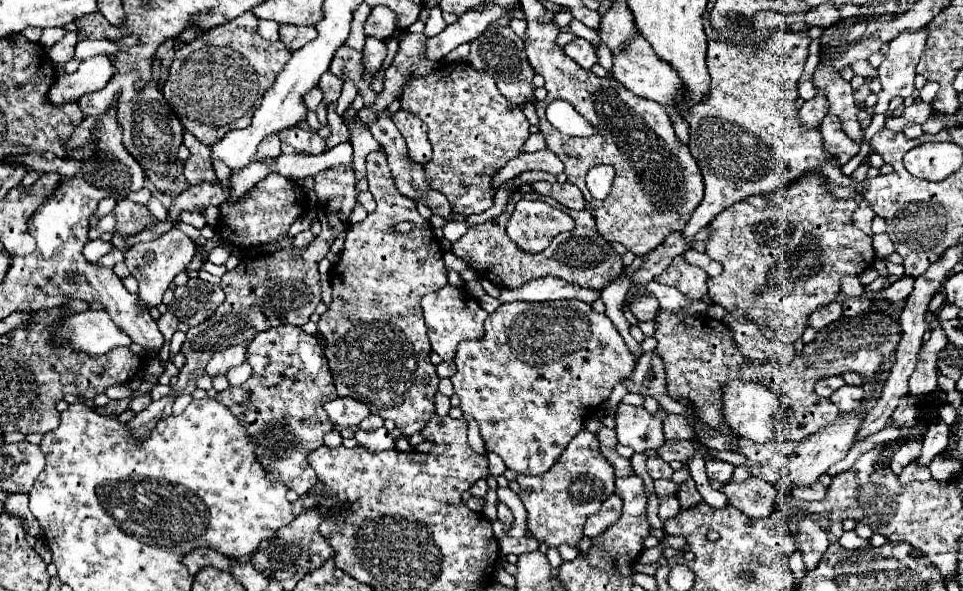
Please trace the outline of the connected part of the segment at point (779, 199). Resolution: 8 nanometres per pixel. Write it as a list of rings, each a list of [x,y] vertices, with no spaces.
[[[806,174],[802,176],[794,186],[790,186],[788,190],[784,192],[774,192],[774,194],[766,194],[766,196],[750,196],[742,202],[736,202],[734,206],[726,208],[724,212],[720,212],[712,222],[712,234],[710,238],[706,240],[706,254],[710,258],[714,258],[716,262],[720,262],[724,266],[722,274],[714,276],[714,278],[708,278],[708,294],[712,298],[714,304],[720,304],[724,306],[728,312],[734,312],[736,316],[748,316],[752,318],[756,324],[760,324],[764,330],[766,330],[766,336],[776,336],[784,342],[794,342],[798,336],[802,336],[804,328],[806,328],[806,318],[820,306],[826,306],[828,302],[832,302],[838,292],[840,292],[840,276],[842,274],[860,274],[864,272],[866,268],[870,268],[874,264],[874,248],[872,248],[872,238],[866,236],[862,230],[858,230],[852,222],[852,214],[854,210],[858,208],[858,204],[854,200],[838,200],[834,198],[830,192],[828,192],[828,186],[824,182],[824,178],[820,176],[814,176],[814,174]]]

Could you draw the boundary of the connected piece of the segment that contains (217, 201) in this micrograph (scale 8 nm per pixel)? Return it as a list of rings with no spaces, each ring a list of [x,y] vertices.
[[[204,182],[200,186],[190,186],[188,190],[184,190],[182,194],[178,194],[172,200],[172,204],[168,208],[168,218],[164,222],[156,222],[154,228],[140,232],[138,236],[130,236],[130,240],[124,240],[126,248],[134,246],[136,242],[146,242],[146,240],[154,240],[154,238],[162,236],[166,230],[170,230],[176,224],[180,214],[200,212],[202,208],[208,208],[208,206],[220,206],[226,198],[228,198],[228,190],[220,190],[218,182],[214,182],[214,184]]]

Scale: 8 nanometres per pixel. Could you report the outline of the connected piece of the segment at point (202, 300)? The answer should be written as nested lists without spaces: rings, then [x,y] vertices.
[[[190,278],[188,284],[174,290],[174,300],[168,304],[166,314],[160,316],[158,328],[164,340],[170,342],[172,334],[180,324],[198,326],[214,314],[214,310],[224,302],[224,290],[216,284],[204,282],[200,278]]]

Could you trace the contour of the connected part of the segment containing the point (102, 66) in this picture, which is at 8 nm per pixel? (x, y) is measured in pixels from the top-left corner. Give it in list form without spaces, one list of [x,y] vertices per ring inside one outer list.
[[[96,54],[80,62],[80,68],[74,74],[58,76],[48,92],[48,98],[54,104],[64,104],[68,100],[78,102],[82,94],[90,94],[104,88],[112,76],[114,76],[114,64],[110,56]]]

